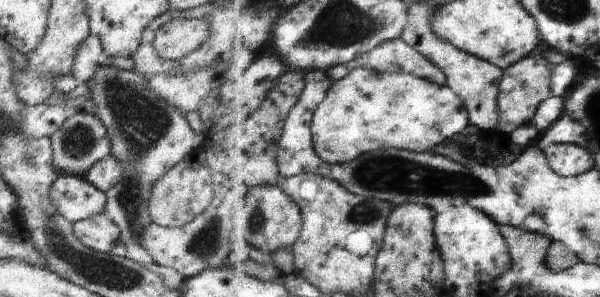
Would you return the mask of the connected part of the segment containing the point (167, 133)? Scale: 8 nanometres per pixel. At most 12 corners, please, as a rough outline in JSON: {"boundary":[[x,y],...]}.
{"boundary":[[100,64],[88,84],[123,170],[105,213],[141,246],[151,186],[205,146],[149,76]]}

